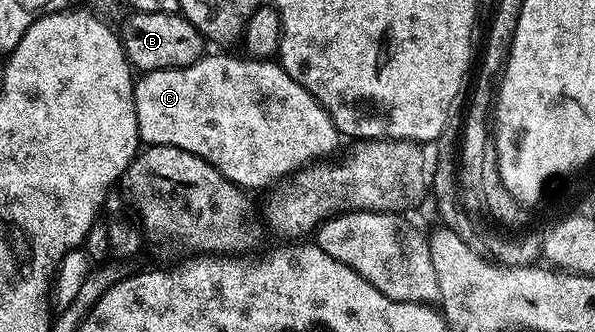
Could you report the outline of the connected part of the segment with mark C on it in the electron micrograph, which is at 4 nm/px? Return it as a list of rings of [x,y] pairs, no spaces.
[[[209,52],[187,68],[142,73],[133,87],[137,132],[142,143],[186,150],[212,164],[224,178],[246,191],[264,191],[286,176],[333,156],[329,154],[336,152],[343,136],[315,96],[276,61],[240,57]]]

